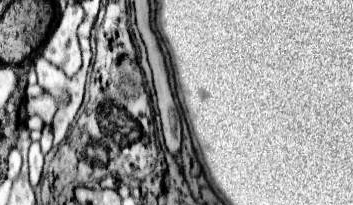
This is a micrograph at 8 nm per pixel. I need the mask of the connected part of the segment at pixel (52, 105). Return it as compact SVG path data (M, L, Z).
M44 94L44 96L28 100L26 110L28 110L28 114L38 114L44 120L44 126L50 126L52 116L56 112L56 100L50 94Z

